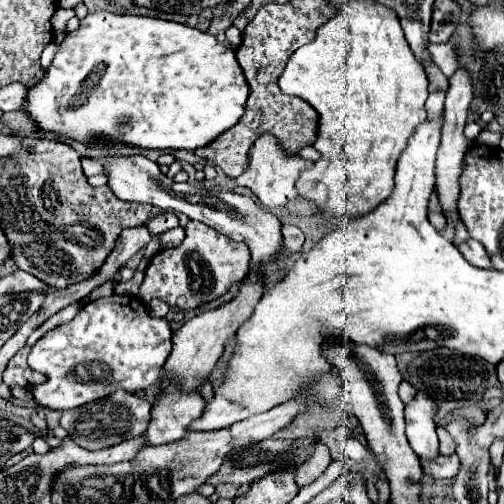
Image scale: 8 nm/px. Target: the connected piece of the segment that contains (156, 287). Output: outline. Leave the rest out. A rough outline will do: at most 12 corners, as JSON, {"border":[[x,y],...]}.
{"border":[[199,222],[151,258],[139,290],[189,312],[247,276],[251,258]]}

